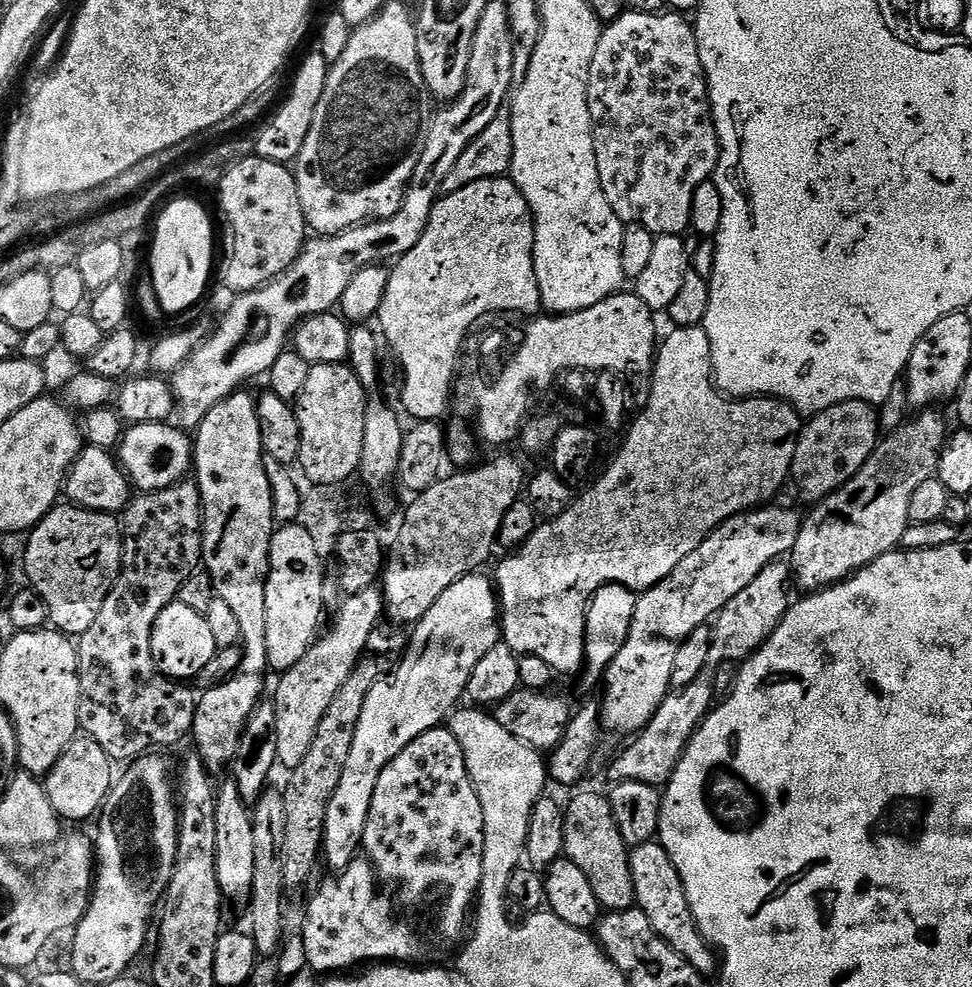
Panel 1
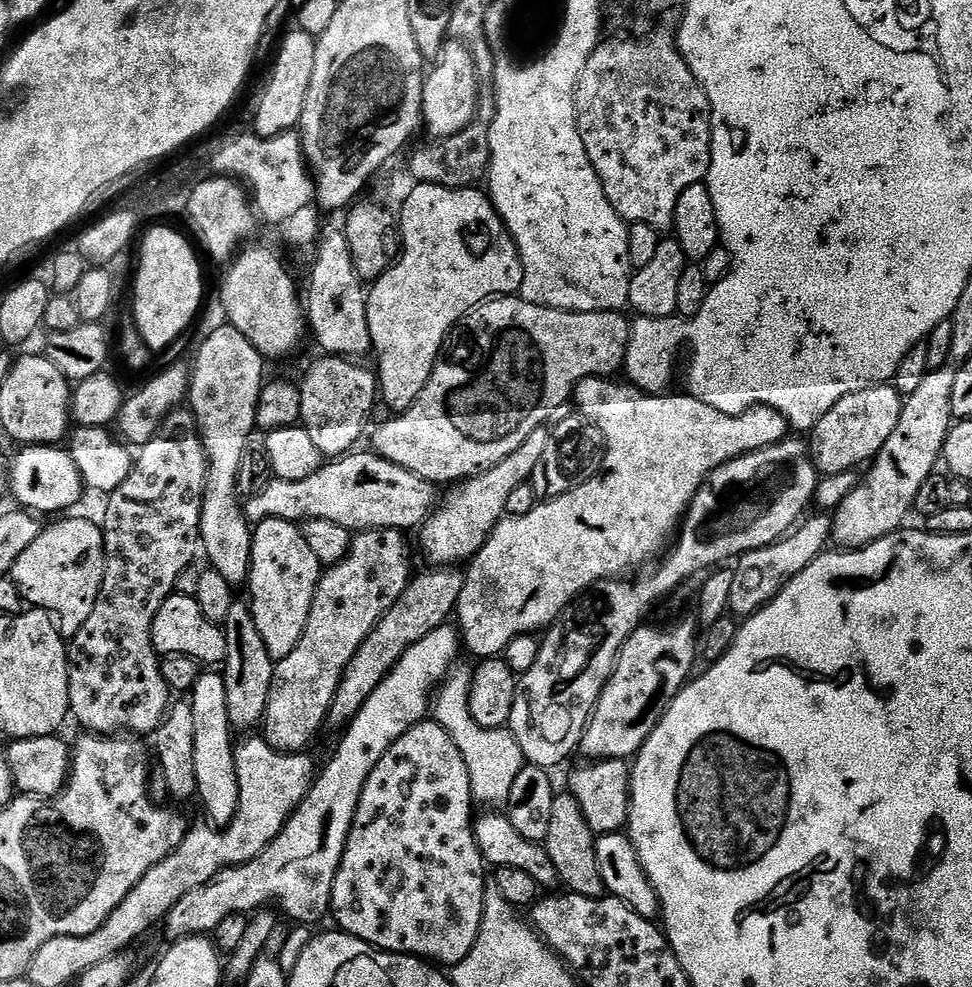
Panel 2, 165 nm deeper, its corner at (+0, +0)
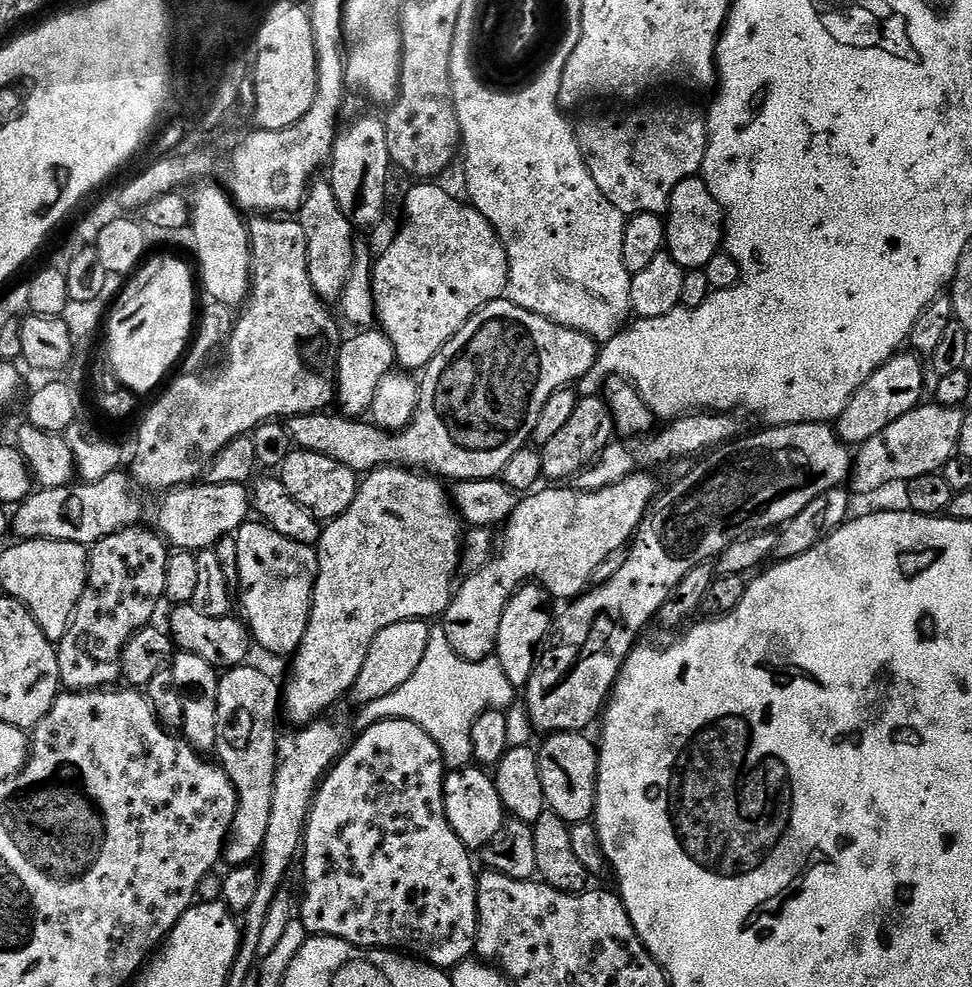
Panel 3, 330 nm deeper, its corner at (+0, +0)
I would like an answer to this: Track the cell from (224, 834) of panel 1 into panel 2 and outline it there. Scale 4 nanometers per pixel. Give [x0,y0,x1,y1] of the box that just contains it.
[190,671,239,826]

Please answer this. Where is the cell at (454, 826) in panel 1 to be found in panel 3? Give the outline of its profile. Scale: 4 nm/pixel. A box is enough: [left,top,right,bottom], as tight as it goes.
[298,720,478,970]

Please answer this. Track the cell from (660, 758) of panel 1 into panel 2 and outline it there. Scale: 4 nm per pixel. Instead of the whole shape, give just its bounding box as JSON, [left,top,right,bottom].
[728,514,832,618]

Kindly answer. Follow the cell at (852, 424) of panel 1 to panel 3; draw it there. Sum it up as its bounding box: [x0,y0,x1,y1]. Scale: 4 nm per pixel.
[834,354,924,446]

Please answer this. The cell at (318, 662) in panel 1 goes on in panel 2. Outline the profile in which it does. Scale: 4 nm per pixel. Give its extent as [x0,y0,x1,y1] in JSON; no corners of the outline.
[262,529,414,753]

